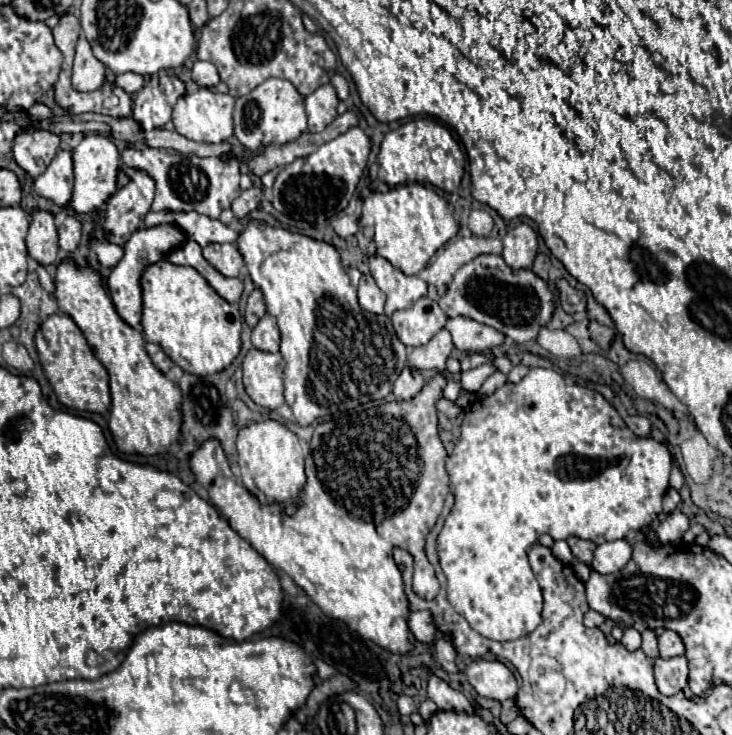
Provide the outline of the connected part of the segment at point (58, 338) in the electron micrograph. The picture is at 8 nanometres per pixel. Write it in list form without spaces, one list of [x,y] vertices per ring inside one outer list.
[[[53,313],[49,315],[35,333],[35,345],[39,353],[39,361],[43,365],[43,371],[57,395],[57,399],[71,407],[81,411],[93,411],[93,413],[107,413],[111,407],[111,393],[109,393],[109,375],[105,367],[99,363],[99,359],[93,355],[93,349],[85,341],[81,329],[75,325],[75,321],[65,313]]]

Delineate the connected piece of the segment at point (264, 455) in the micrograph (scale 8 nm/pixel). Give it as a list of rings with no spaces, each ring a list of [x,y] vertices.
[[[267,419],[259,423],[249,423],[243,427],[237,435],[237,455],[239,455],[239,469],[241,469],[241,481],[243,485],[259,499],[265,503],[273,501],[285,501],[285,509],[293,513],[293,493],[301,489],[305,483],[305,455],[301,451],[299,439],[293,431],[287,429],[287,425]]]

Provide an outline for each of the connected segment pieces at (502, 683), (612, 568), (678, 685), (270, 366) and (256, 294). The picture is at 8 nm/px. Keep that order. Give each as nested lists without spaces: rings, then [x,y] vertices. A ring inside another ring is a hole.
[[[471,661],[467,663],[465,673],[471,687],[485,699],[505,701],[513,699],[517,693],[517,681],[513,673],[499,661]]]
[[[625,539],[603,543],[595,549],[595,559],[593,559],[591,569],[595,569],[597,573],[603,573],[603,575],[615,573],[629,563],[631,553],[633,553],[633,549],[631,549],[629,541],[625,541]]]
[[[685,655],[671,659],[659,657],[655,661],[655,681],[659,691],[665,695],[675,695],[677,691],[685,689],[687,675],[689,675],[689,667]]]
[[[249,349],[243,359],[243,385],[247,395],[265,409],[279,409],[283,399],[283,357],[281,353],[267,353]]]
[[[255,287],[253,293],[247,299],[247,307],[245,307],[245,321],[249,327],[255,327],[257,321],[265,315],[265,301],[263,301],[263,293]]]

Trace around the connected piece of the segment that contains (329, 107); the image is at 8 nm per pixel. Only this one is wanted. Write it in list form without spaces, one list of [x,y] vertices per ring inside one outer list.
[[[331,83],[321,85],[321,89],[313,91],[305,97],[305,111],[309,119],[309,133],[323,131],[337,117],[337,93]]]

